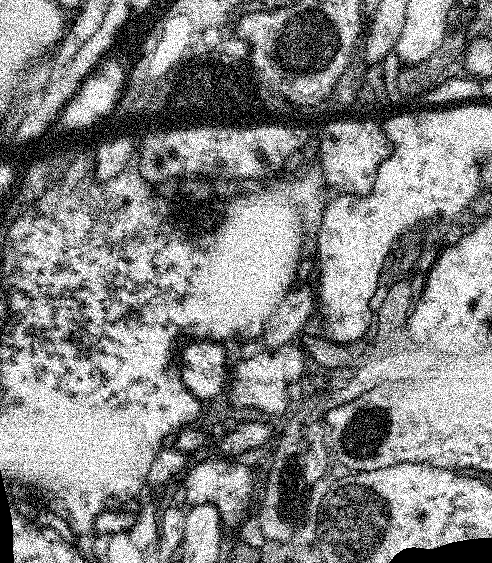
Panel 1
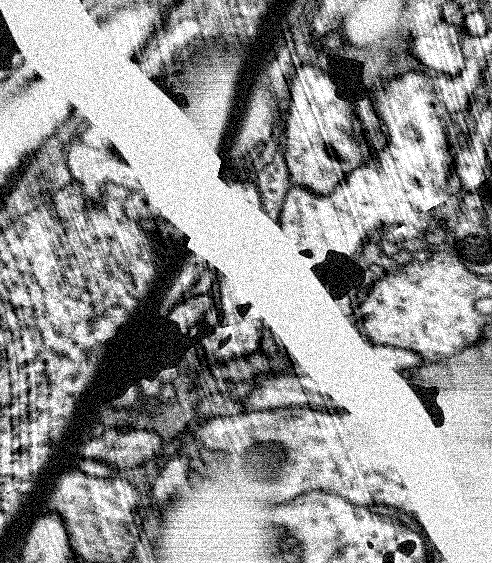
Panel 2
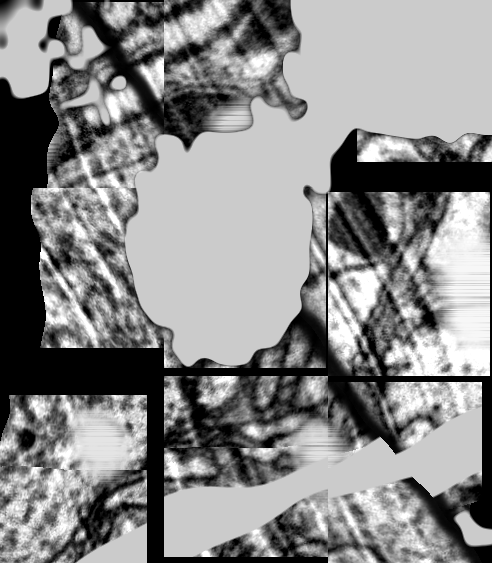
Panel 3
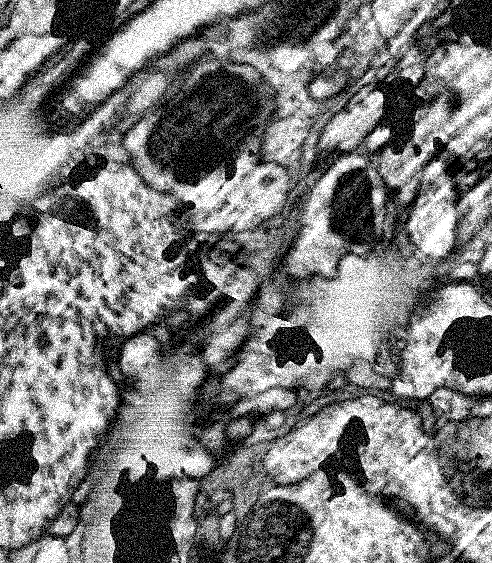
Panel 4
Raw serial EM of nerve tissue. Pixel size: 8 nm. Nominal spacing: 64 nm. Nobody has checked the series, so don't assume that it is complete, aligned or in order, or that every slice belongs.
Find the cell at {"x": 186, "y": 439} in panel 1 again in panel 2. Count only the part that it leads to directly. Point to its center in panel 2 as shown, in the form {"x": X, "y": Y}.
{"x": 122, "y": 449}

